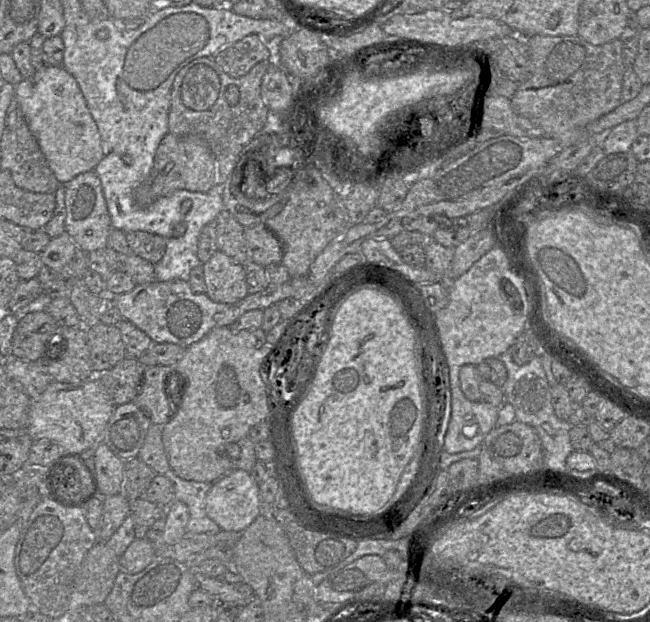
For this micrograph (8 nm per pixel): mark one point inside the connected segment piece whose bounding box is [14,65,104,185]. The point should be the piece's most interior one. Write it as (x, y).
(55, 110)

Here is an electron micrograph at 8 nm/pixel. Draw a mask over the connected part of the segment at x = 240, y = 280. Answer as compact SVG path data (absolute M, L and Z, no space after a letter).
M217 250L202 264L205 294L216 303L236 303L248 295L244 266Z

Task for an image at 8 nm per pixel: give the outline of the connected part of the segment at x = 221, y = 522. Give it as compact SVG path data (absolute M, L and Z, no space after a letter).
M233 469L212 484L206 496L206 512L221 530L243 532L262 513L259 484L254 481L250 472Z

